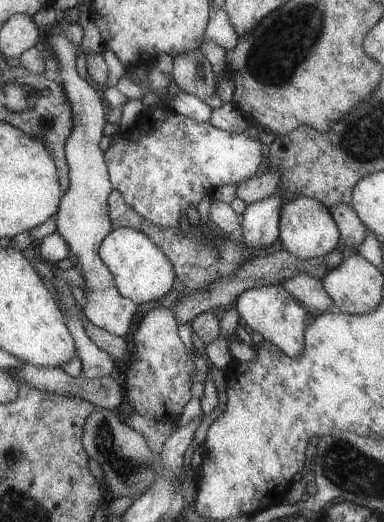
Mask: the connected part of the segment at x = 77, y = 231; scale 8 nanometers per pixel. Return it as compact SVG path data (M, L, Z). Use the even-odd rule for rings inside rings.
M56 22L52 29L52 34L49 36L50 46L55 53L56 59L59 61L59 70L61 71L59 78L62 78L61 82L70 98L70 104L74 108L74 132L70 134L70 138L67 142L67 162L69 165L69 176L71 179L71 186L68 188L65 196L62 197L60 208L58 208L58 230L68 240L70 248L72 248L72 255L76 258L75 266L81 273L82 280L84 282L83 290L84 298L86 298L86 304L82 309L82 313L87 320L90 320L94 326L118 337L124 337L124 334L130 330L130 322L132 322L132 316L134 316L134 310L136 306L130 300L118 296L116 288L114 288L113 276L110 274L106 265L101 261L98 256L98 248L101 245L101 241L105 239L107 235L113 230L109 222L109 216L106 216L106 196L110 194L110 182L108 182L108 174L106 174L105 160L102 160L102 152L98 148L98 140L100 136L106 136L102 132L102 126L104 126L104 110L100 106L100 98L96 94L96 90L86 82L82 80L82 76L78 74L78 68L76 68L76 58L80 54L80 48L70 42L62 28L58 26Z

